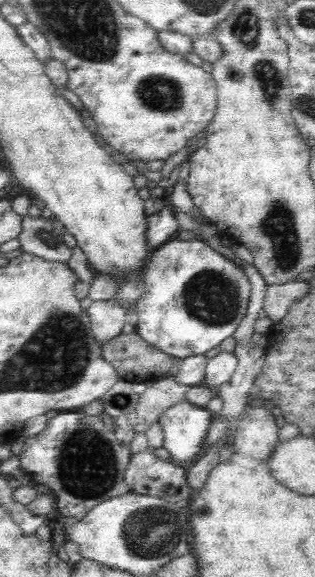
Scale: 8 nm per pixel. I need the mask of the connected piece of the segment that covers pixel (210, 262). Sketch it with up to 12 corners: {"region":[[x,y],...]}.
{"region":[[203,240],[152,251],[135,332],[175,358],[217,348],[250,280]]}

